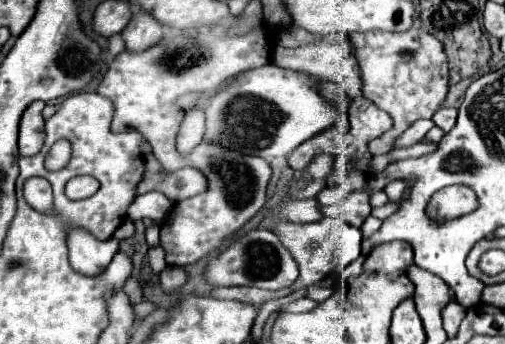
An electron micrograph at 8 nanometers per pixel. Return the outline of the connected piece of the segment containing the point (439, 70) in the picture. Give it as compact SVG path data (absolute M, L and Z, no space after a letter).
M410 29L402 33L352 33L350 43L360 69L362 95L394 119L392 129L370 141L368 149L372 155L388 153L392 149L394 139L402 131L406 131L418 119L430 119L442 105L448 91L448 59L444 55L442 43L422 29Z

